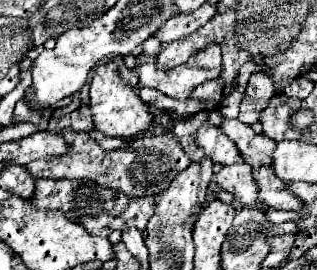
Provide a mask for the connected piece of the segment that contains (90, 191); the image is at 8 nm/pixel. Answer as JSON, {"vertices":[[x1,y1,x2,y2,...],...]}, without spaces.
{"vertices":[[36,180,36,192,32,198,36,208,42,210,62,210,74,222,80,222,92,236,110,236,114,230,138,228,144,230,150,216,154,214,154,198,130,200,120,192,98,186,90,180]]}

